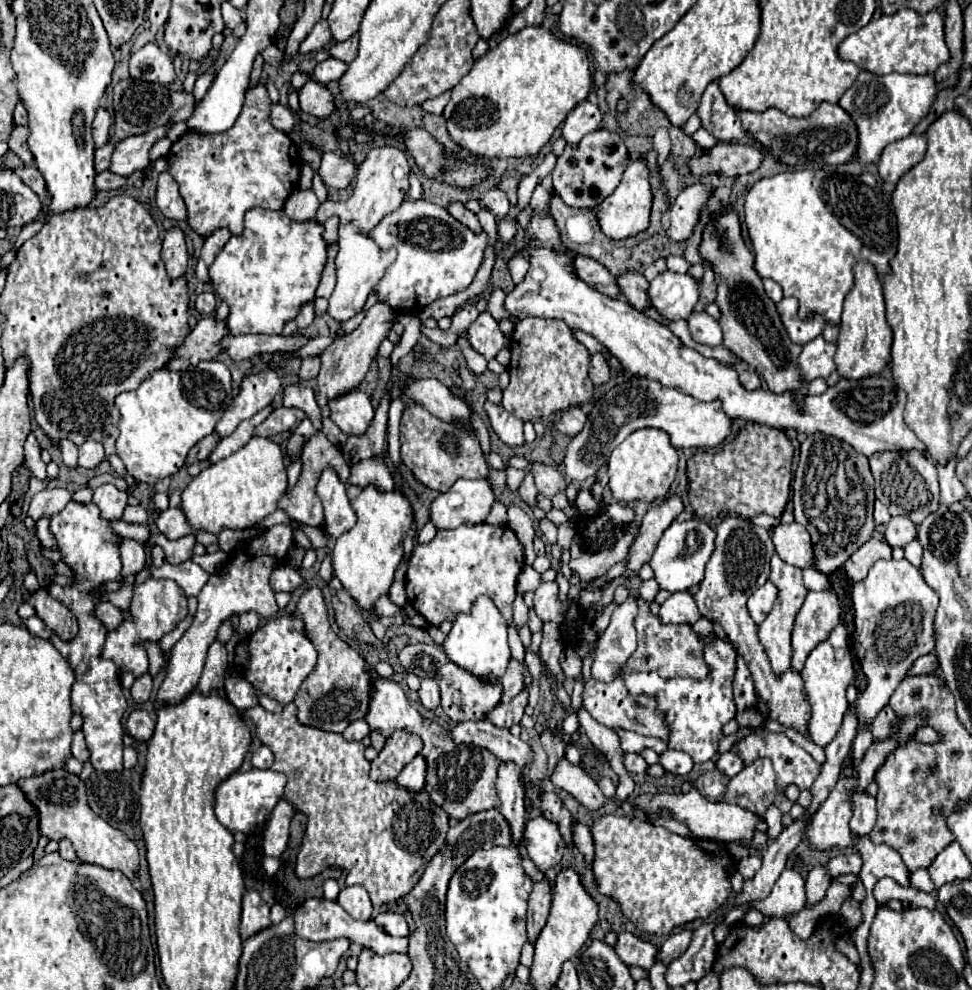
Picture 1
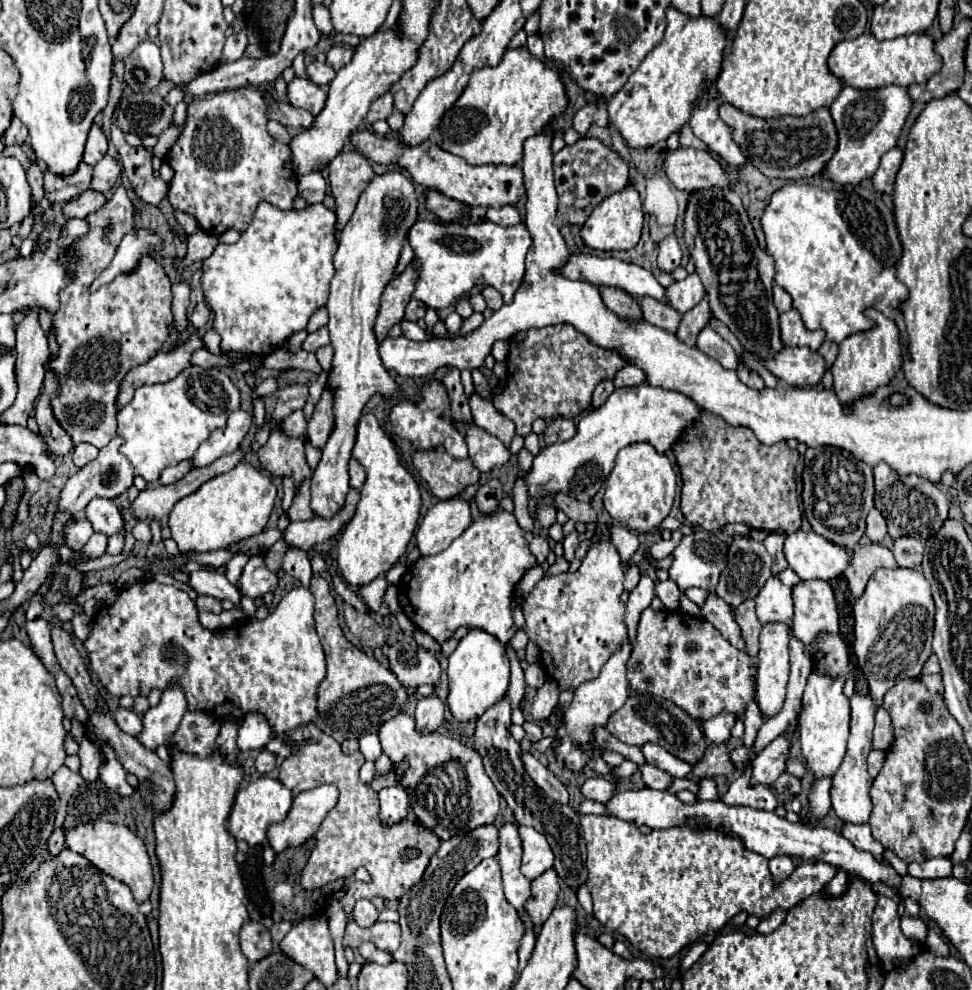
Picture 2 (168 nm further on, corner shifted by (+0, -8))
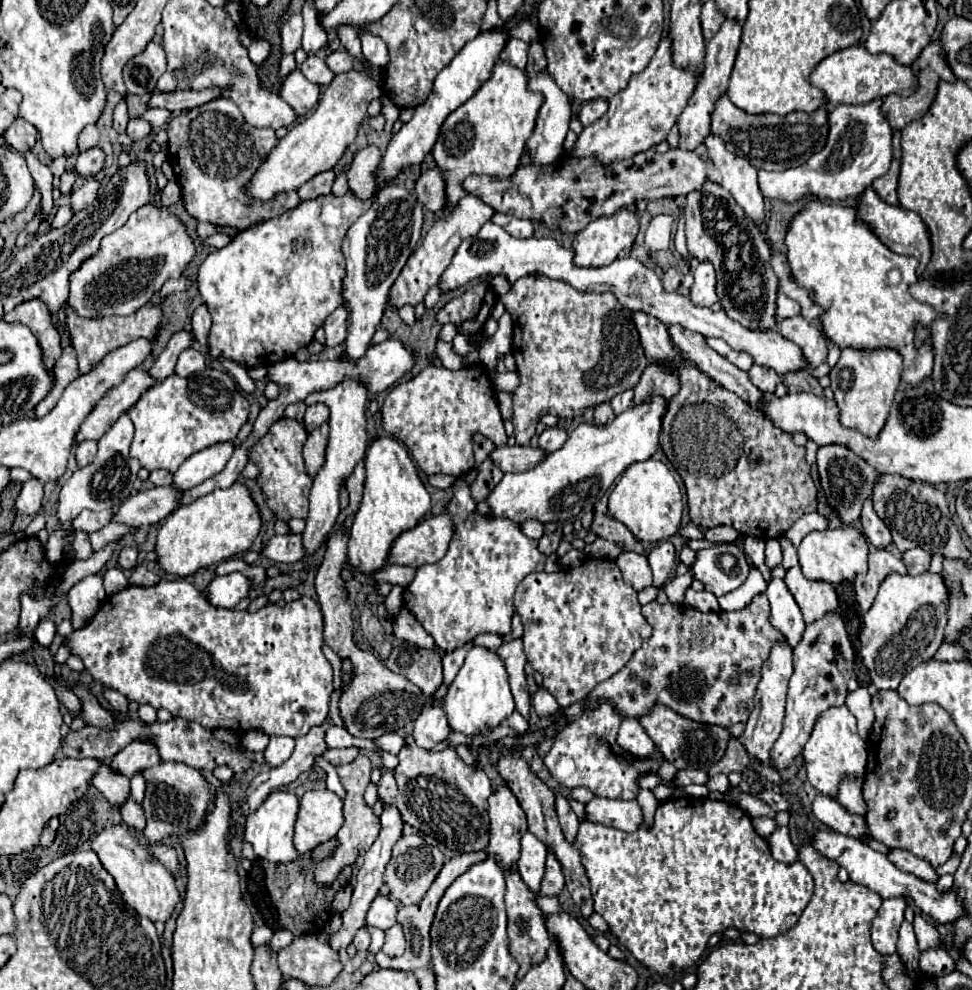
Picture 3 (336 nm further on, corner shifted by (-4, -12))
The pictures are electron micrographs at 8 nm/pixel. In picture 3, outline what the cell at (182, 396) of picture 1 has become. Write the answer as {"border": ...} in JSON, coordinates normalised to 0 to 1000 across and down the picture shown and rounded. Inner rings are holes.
{"border":[[[213,373],[192,383],[176,379],[151,393],[133,413],[133,421],[139,429],[135,462],[151,476],[170,474],[180,478],[199,458],[225,445],[242,443],[246,433],[254,427],[254,419],[256,407],[246,397],[238,379],[223,373]]]}

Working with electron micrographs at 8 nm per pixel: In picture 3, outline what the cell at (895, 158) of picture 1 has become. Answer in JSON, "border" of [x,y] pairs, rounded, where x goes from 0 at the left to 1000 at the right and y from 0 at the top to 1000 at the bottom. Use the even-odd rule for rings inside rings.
{"border":[[[919,163],[917,165],[917,171],[898,183],[898,191],[904,195],[904,199],[915,205],[915,207],[923,207],[923,181],[925,181],[925,169],[927,169],[927,163]]]}

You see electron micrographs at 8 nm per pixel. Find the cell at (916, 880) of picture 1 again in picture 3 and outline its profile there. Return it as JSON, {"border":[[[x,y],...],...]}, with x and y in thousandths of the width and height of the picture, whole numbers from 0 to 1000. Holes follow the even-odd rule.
{"border":[[[945,922],[939,928],[939,936],[941,936],[941,944],[943,944],[943,953],[945,953],[948,961],[954,961],[954,959],[966,955],[964,938],[960,938],[960,934],[954,932]]]}

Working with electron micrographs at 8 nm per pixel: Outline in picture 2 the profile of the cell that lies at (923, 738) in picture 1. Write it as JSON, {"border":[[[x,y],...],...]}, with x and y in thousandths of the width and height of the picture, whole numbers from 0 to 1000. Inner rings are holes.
{"border":[[[904,712],[900,718],[900,736],[896,755],[910,759],[913,753],[917,753],[917,724],[913,724],[913,718]]]}

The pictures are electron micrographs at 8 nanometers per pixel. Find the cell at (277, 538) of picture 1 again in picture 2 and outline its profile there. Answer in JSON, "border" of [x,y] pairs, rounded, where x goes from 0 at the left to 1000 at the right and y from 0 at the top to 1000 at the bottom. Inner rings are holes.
{"border":[[[174,694],[166,702],[166,710],[162,714],[155,714],[147,722],[147,736],[141,742],[141,748],[159,759],[164,753],[170,753],[176,748],[176,740],[180,740],[184,732],[184,724],[192,718],[192,708],[188,704],[188,698],[184,694]]]}

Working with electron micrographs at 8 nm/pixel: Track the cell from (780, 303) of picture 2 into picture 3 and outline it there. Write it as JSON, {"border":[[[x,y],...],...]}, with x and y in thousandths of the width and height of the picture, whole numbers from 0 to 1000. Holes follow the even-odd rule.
{"border":[[[808,296],[799,298],[799,320],[801,322],[810,322],[810,320],[818,320],[824,316],[824,310],[820,304],[812,302]]]}

